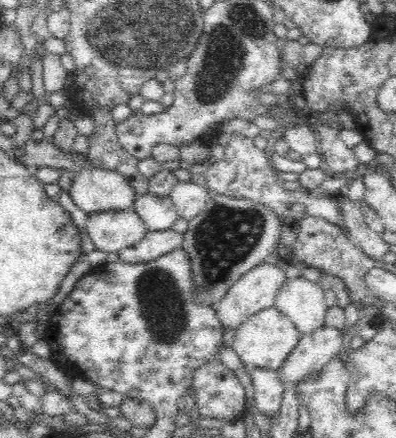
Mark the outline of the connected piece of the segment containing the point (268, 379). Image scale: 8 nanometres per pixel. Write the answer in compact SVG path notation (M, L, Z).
M248 368L254 387L254 406L263 415L277 415L285 393L278 370Z

